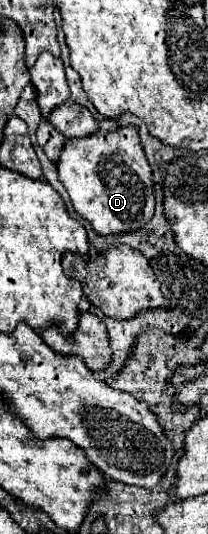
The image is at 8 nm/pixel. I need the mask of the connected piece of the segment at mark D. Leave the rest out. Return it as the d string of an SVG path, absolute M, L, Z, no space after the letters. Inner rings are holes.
M133 123L115 131L99 129L85 139L67 139L57 161L57 171L75 211L101 235L137 231L153 217L151 167L139 141L139 129Z

